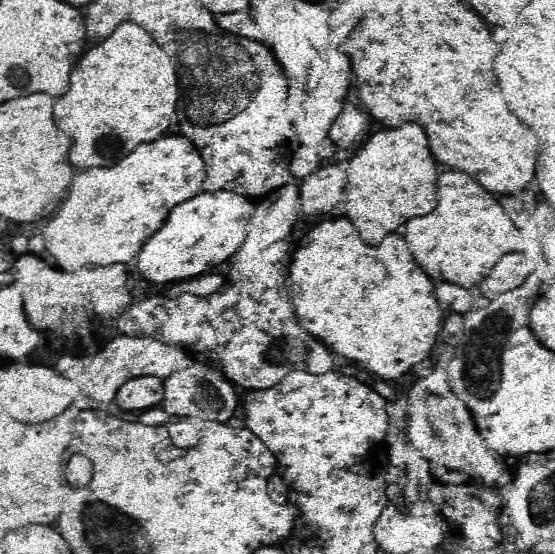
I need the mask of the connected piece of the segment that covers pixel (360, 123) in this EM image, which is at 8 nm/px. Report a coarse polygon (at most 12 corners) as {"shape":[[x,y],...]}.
{"shape":[[346,103],[330,129],[330,139],[345,150],[366,126],[360,111]]}

